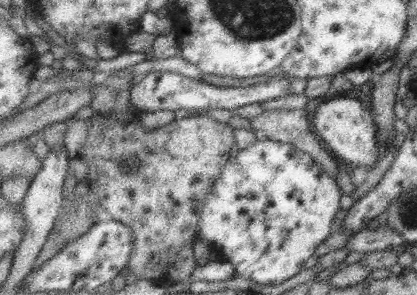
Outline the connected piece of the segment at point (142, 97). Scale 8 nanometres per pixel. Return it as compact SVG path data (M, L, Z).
M153 71L141 76L128 87L130 103L141 113L155 111L171 111L185 109L187 111L199 111L202 109L225 109L232 111L243 105L262 103L272 99L285 98L290 82L282 79L268 79L264 83L257 83L253 87L215 87L206 82L189 79L179 73L167 73L167 71Z

